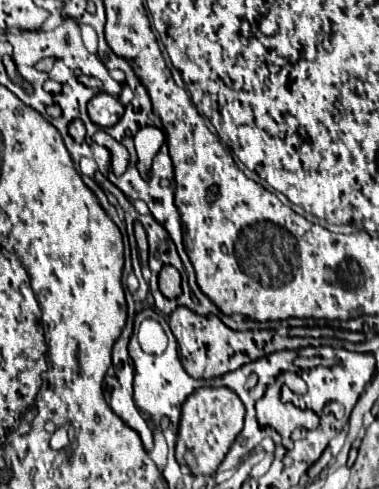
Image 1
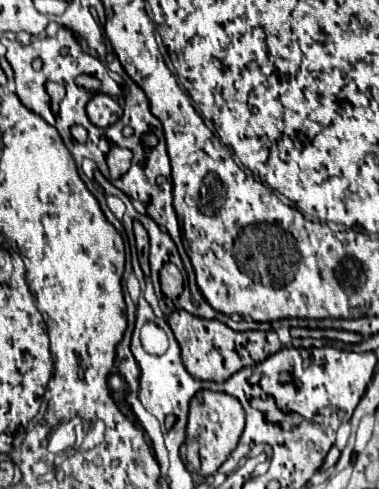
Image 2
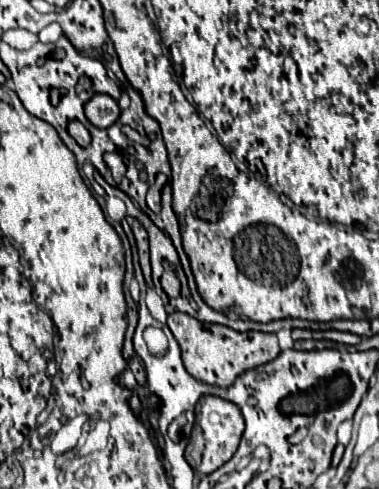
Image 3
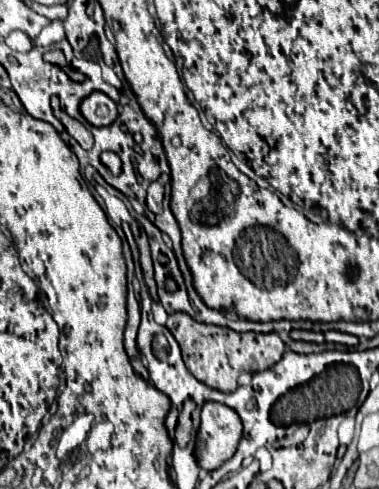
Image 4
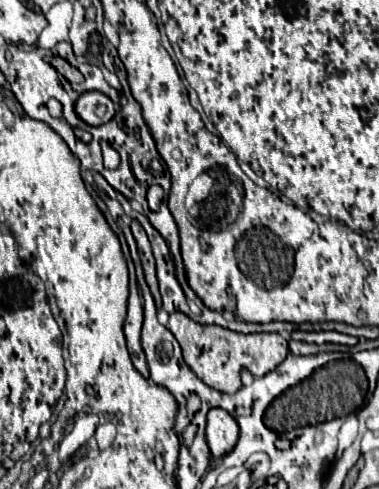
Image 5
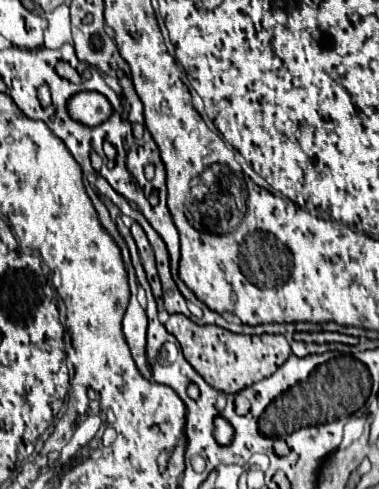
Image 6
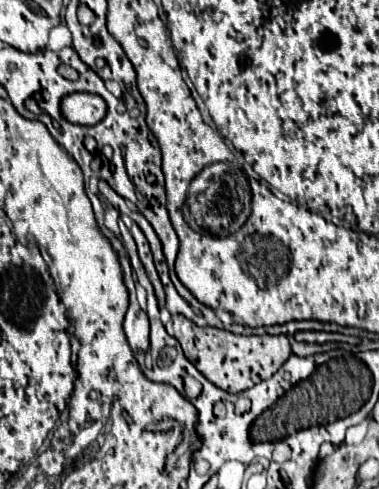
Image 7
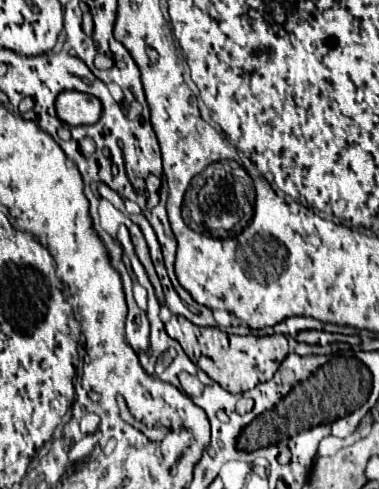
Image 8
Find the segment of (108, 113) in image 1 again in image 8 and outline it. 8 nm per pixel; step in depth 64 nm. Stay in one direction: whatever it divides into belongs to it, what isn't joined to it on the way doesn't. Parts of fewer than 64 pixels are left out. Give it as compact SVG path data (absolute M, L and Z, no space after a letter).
M64 90L56 98L56 114L62 122L70 126L82 126L82 124L94 124L98 122L102 112L102 104L98 98L76 92L76 90Z

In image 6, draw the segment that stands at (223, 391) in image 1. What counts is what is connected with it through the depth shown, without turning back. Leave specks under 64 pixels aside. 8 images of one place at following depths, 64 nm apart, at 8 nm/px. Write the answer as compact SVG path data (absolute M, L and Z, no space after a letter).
M216 418L216 440L220 440L220 444L228 444L228 440L232 440L232 426L226 420Z

